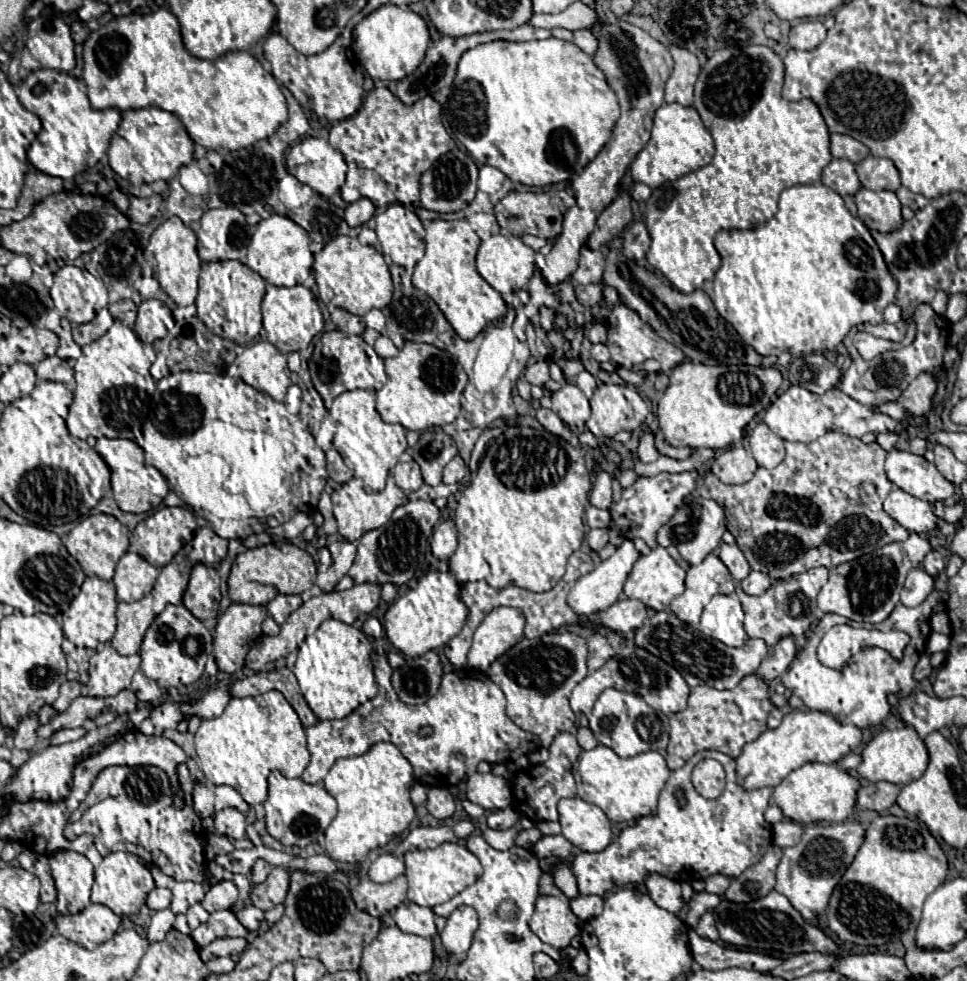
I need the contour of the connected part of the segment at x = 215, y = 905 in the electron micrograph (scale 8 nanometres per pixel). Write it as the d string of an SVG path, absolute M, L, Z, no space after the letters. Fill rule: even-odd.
M221 880L207 890L201 904L207 912L215 912L215 910L231 908L235 900L237 900L237 886L229 880Z

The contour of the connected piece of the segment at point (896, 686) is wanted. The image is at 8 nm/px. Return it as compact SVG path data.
M933 590L927 600L915 608L907 608L903 604L897 604L893 614L883 622L885 628L895 628L895 630L903 630L911 636L911 642L907 644L905 656L901 662L893 660L885 650L861 650L857 656L851 658L851 664L845 670L833 670L823 666L817 660L817 644L823 638L823 634L841 622L847 622L847 618L841 618L839 614L825 614L817 628L807 636L805 646L797 652L793 664L789 666L789 670L785 672L785 676L781 678L785 688L789 688L795 696L799 696L807 708L811 710L821 710L831 714L833 718L837 718L839 722L845 724L855 724L859 728L869 728L869 726L877 726L883 722L883 718L891 712L889 702L887 702L887 694L889 692L899 692L899 694L909 694L909 690L917 688L917 682L913 680L913 668L919 660L919 650L925 650L925 636L921 634L921 630L931 630L929 626L929 618L931 612L935 608L935 604L939 602L939 592Z

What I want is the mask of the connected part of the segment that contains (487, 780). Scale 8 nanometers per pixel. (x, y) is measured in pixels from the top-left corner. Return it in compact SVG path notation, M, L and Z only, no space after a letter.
M471 774L467 778L467 800L479 804L485 810L501 810L511 806L511 788L499 776L487 774Z

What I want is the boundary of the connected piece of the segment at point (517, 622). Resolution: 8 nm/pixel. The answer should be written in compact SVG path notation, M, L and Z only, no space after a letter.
M495 608L485 616L473 634L467 666L487 672L489 666L523 638L525 616L517 608Z

